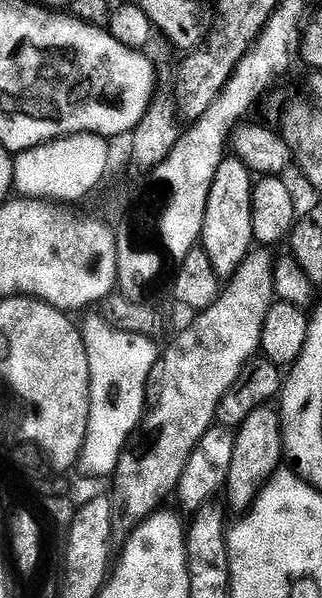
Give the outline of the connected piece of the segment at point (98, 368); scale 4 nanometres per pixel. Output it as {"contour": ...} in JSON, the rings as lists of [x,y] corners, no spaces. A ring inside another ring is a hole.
{"contour":[[[118,330],[108,331],[106,335],[98,341],[99,349],[94,349],[91,359],[91,410],[88,418],[88,432],[87,438],[84,442],[84,455],[82,460],[82,469],[86,473],[104,473],[108,469],[116,469],[119,464],[119,459],[123,456],[124,449],[119,444],[122,444],[124,448],[128,447],[128,444],[124,442],[123,436],[132,439],[132,436],[128,434],[127,428],[131,428],[131,424],[136,427],[140,427],[136,424],[135,420],[138,420],[141,424],[144,423],[145,414],[139,411],[139,408],[148,411],[149,400],[147,399],[147,393],[149,393],[149,386],[143,383],[143,380],[150,385],[153,380],[153,376],[147,372],[147,368],[150,368],[153,372],[156,371],[157,366],[151,362],[151,347],[156,345],[156,341],[152,339],[150,335],[135,335],[133,333],[123,333]],[[111,392],[119,392],[119,408],[111,408],[111,404],[107,404],[107,400],[111,400]]]}

